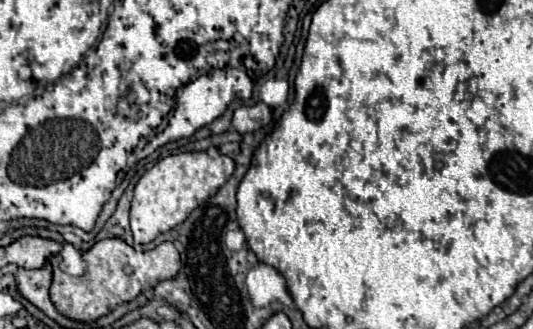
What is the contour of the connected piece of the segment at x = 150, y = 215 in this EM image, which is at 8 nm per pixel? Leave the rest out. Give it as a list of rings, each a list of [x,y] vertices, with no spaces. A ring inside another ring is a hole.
[[[184,152],[176,156],[162,158],[154,168],[150,168],[136,184],[132,208],[130,208],[130,228],[136,244],[148,244],[156,236],[168,232],[188,218],[188,214],[218,192],[218,188],[232,176],[234,160],[228,156],[208,156],[206,152]]]

